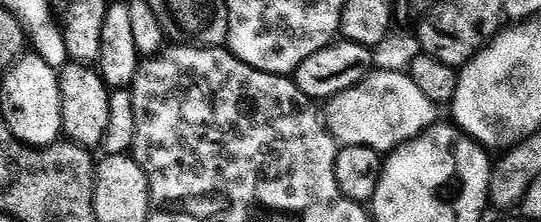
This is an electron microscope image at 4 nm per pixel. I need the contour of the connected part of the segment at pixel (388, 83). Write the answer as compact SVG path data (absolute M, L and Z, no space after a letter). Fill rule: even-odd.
M374 69L357 86L328 99L323 111L329 132L341 146L366 146L372 150L393 152L398 146L426 133L438 121L439 110L408 73Z

